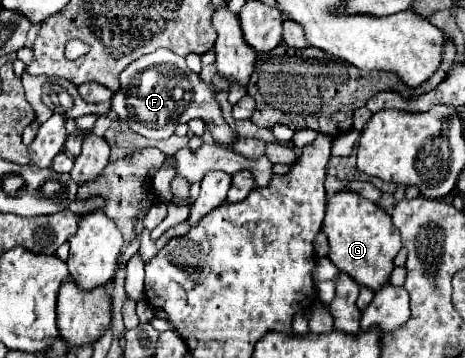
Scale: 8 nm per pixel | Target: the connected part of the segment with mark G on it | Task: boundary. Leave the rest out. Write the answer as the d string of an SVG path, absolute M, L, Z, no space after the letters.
M349 190L329 194L321 232L329 238L329 260L341 272L347 272L361 286L373 290L379 290L379 286L389 280L393 258L401 250L401 236L399 230L393 226L391 216L381 210L381 206Z

